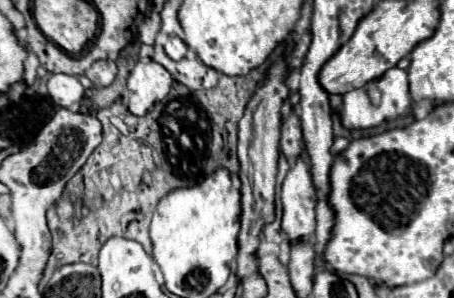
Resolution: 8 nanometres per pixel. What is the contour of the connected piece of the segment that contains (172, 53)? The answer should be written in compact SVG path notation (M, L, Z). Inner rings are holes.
M171 35L171 37L167 39L167 43L165 43L165 51L167 51L167 55L169 55L171 59L179 61L179 59L185 57L185 53L187 53L187 45L185 45L185 41L179 39L177 35Z

